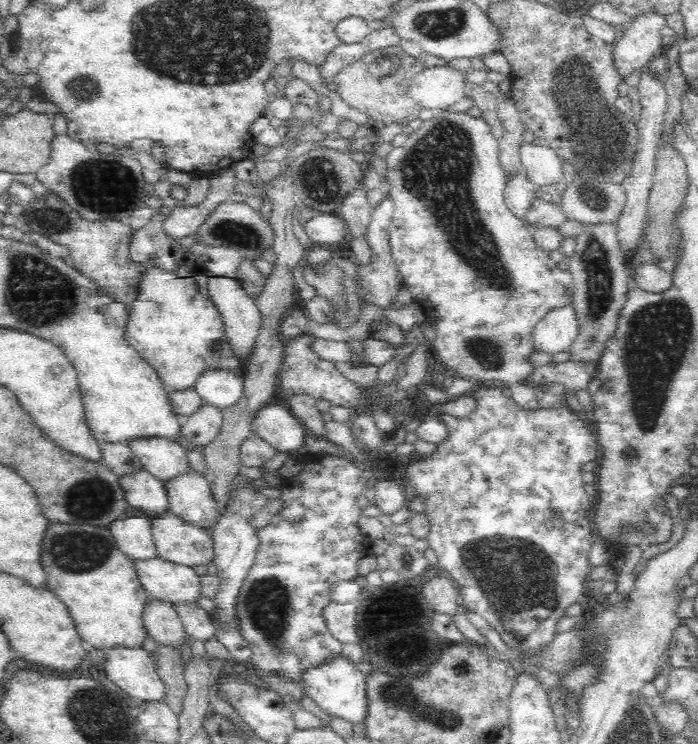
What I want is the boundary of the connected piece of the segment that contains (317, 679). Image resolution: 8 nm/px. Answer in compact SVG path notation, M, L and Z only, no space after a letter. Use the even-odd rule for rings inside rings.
M344 655L328 664L320 665L316 670L308 670L308 674L304 674L306 694L310 700L314 700L327 714L342 718L342 720L350 722L352 726L360 724L360 722L364 723L368 714L367 678Z

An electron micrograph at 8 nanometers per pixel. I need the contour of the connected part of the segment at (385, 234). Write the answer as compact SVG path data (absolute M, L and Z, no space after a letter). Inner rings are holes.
M384 199L382 204L371 214L370 222L367 226L367 241L370 247L370 262L365 265L357 265L356 274L354 276L343 273L338 278L338 294L334 294L334 298L328 298L330 304L330 312L328 318L330 324L348 323L353 326L362 320L362 308L372 304L374 308L380 308L382 314L384 310L393 310L394 302L397 301L398 292L402 285L397 280L395 273L397 268L391 257L391 246L389 243L389 224L393 220L393 203L390 199Z

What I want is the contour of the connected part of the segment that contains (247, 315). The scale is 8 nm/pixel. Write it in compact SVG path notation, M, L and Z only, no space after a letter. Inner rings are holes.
M208 276L206 288L210 301L223 316L233 351L248 355L260 326L260 311L255 300L237 278Z

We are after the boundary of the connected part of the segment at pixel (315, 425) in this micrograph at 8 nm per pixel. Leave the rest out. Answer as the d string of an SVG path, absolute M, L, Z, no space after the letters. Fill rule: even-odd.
M298 390L287 395L291 413L303 421L311 432L314 432L319 438L325 438L324 422L321 418L321 412L316 406L316 397Z

